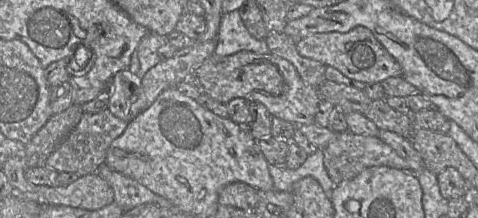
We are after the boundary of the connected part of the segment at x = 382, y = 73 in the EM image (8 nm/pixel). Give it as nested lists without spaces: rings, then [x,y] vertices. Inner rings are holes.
[[[357,26],[346,33],[312,34],[296,40],[296,47],[301,56],[319,61],[326,66],[332,66],[351,80],[365,84],[381,83],[387,78],[402,76],[400,64],[364,26]]]

